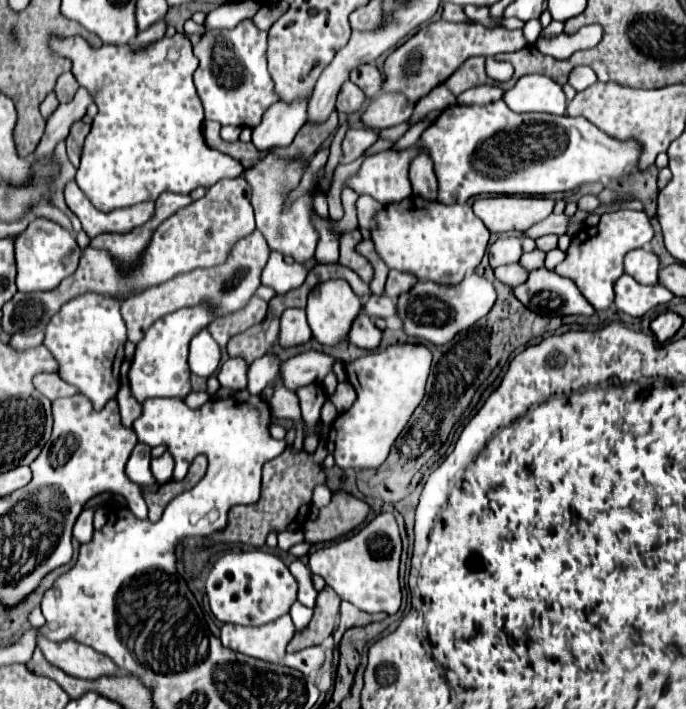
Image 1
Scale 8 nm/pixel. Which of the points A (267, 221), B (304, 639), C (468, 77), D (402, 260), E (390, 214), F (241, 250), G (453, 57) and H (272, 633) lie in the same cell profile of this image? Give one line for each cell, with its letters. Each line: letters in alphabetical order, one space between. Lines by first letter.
A
B
C
D E
F
G
H

